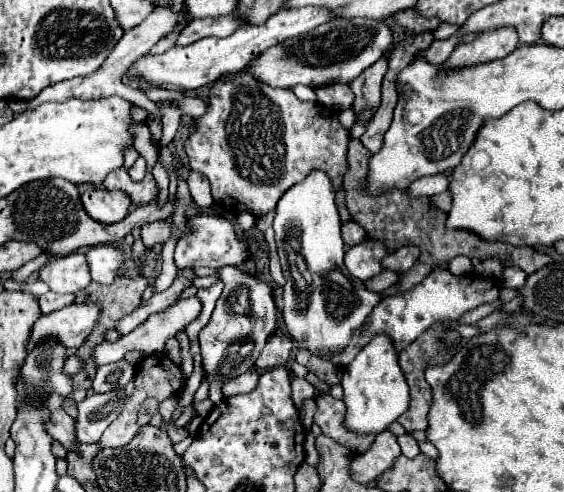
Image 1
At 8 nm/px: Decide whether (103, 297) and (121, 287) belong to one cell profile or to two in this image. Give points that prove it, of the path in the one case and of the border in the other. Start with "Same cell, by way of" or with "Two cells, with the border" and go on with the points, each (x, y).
Same cell, by way of (113, 294)

